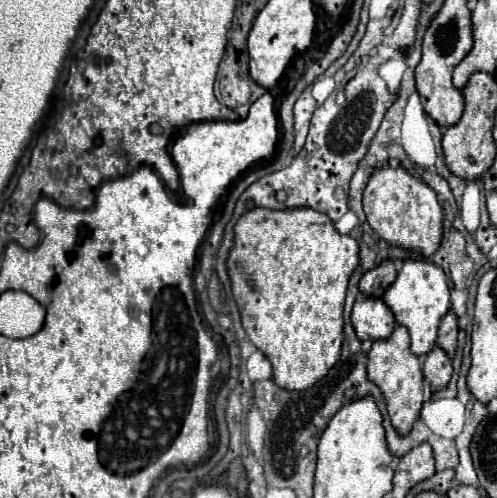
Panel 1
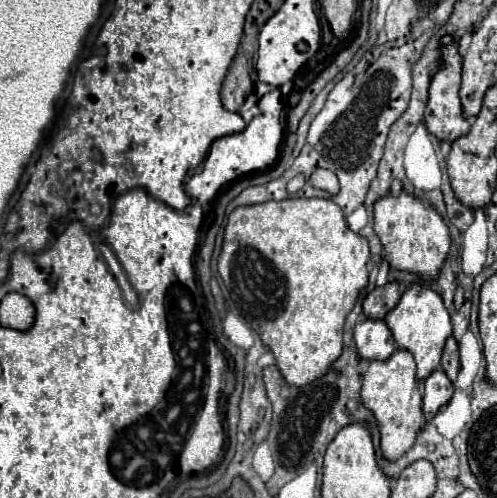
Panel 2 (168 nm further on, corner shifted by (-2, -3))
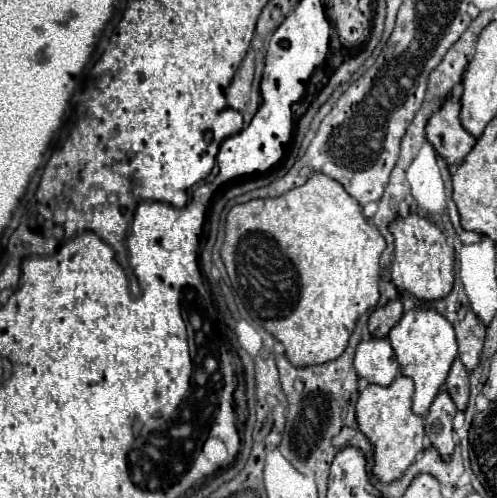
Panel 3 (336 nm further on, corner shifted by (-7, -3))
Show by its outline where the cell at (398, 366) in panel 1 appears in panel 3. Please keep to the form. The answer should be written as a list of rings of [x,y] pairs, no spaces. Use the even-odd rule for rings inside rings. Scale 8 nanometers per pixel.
[[[398,376],[390,386],[370,384],[356,402],[356,420],[360,432],[374,446],[374,466],[372,474],[382,482],[394,482],[404,476],[408,466],[414,462],[416,454],[424,450],[424,420],[412,412],[414,384],[406,376]]]

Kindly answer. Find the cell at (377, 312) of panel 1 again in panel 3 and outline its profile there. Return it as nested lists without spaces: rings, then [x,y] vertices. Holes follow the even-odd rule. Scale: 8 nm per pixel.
[[[388,338],[362,340],[356,348],[354,370],[360,378],[368,380],[368,384],[390,386],[400,374],[400,366],[396,364]]]

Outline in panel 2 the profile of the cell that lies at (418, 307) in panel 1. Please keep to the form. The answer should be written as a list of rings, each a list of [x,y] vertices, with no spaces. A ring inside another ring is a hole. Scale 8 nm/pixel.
[[[417,282],[409,284],[401,294],[401,300],[393,310],[387,312],[385,322],[393,332],[393,338],[399,348],[409,350],[417,362],[417,378],[425,380],[435,368],[439,368],[443,344],[447,336],[451,336],[451,318],[443,304],[441,294],[437,294],[431,286],[421,286]]]

